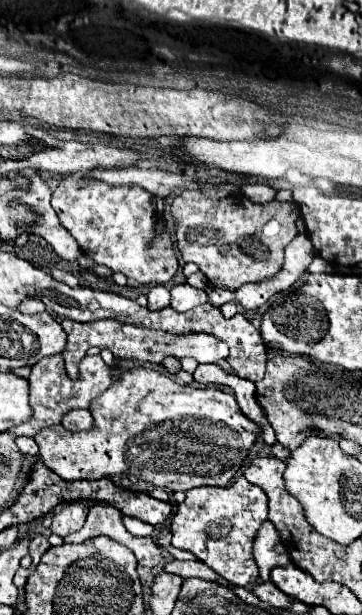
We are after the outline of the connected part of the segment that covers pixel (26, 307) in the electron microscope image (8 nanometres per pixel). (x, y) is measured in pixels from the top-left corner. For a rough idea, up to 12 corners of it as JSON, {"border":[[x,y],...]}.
{"border":[[25,298],[19,306],[23,314],[43,312],[45,304],[39,298]]}

